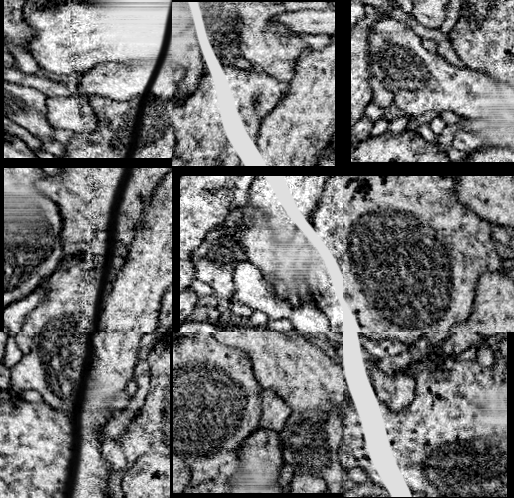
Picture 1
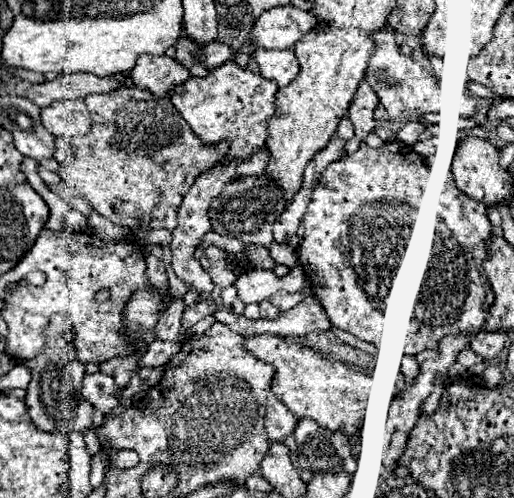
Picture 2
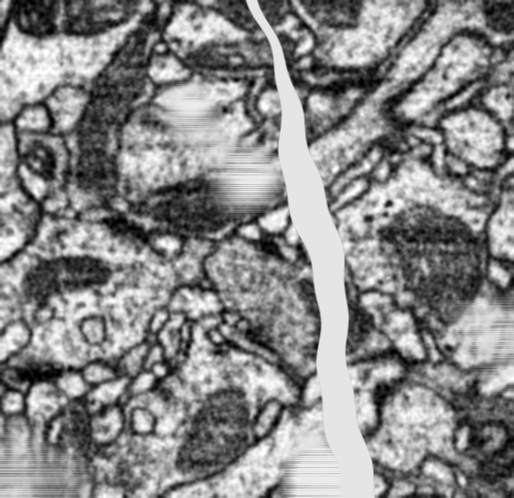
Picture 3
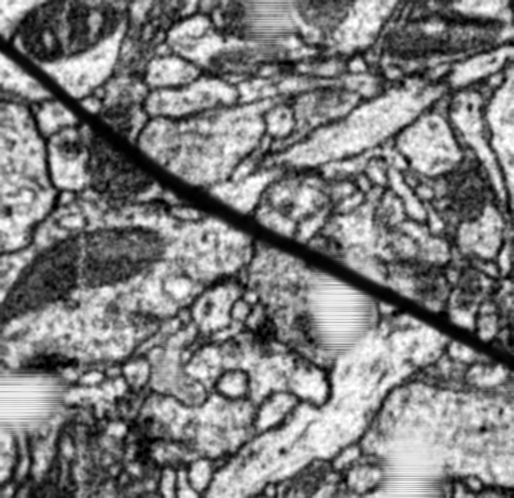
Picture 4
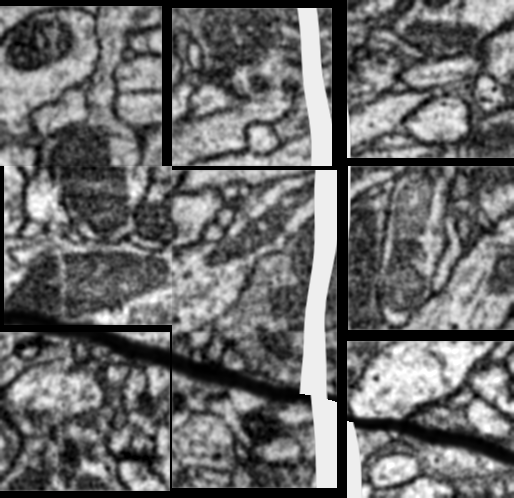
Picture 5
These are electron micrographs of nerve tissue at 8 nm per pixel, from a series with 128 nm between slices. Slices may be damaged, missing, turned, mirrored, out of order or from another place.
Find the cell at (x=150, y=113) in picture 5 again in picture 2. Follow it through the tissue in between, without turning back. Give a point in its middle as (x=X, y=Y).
(x=232, y=105)

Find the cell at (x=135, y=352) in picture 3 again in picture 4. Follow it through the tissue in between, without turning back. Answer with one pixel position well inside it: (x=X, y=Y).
(x=137, y=373)

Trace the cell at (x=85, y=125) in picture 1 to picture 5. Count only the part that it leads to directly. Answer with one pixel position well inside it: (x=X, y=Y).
(x=72, y=108)

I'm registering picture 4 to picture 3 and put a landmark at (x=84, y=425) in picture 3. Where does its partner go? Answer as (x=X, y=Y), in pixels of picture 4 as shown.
(x=97, y=414)

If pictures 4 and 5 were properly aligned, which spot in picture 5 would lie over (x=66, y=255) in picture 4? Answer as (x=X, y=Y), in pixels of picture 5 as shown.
(x=48, y=280)

